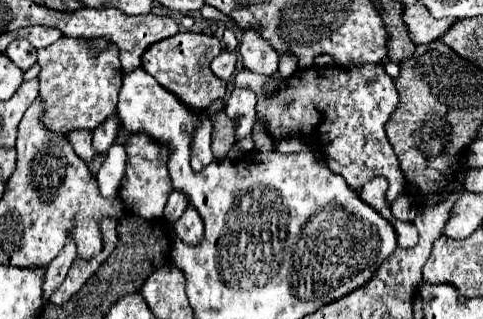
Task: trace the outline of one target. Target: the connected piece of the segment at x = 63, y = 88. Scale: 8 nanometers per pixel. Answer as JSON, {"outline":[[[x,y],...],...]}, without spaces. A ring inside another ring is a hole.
{"outline":[[[61,37],[53,45],[37,51],[37,63],[41,65],[39,97],[45,105],[43,123],[51,131],[69,135],[73,129],[95,129],[117,113],[117,95],[121,89],[121,63],[117,47],[109,43],[105,51],[89,51],[81,39]]]}

